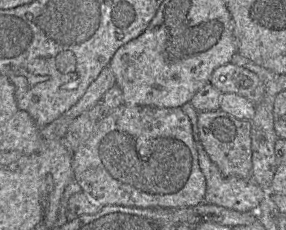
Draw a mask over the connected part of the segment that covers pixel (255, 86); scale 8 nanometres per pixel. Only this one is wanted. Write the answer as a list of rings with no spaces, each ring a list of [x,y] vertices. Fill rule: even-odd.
[[[231,63],[215,68],[209,84],[222,94],[243,96],[254,105],[261,102],[265,93],[264,84],[255,73]]]

